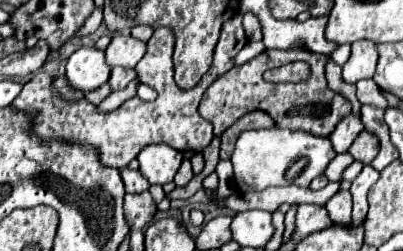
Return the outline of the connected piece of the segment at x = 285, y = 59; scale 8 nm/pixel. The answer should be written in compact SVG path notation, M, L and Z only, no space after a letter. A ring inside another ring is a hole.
M270 49L270 51L264 51L258 57L254 57L250 63L244 63L242 67L234 67L228 73L224 73L222 77L218 77L208 87L208 91L204 93L204 97L200 101L200 115L214 125L214 135L218 135L218 137L236 119L240 119L246 113L258 111L258 109L268 113L274 119L276 127L302 129L302 131L308 131L312 135L328 137L334 131L334 127L338 125L338 121L344 119L352 111L352 107L350 107L346 97L342 97L340 93L336 93L328 87L326 77L324 77L324 65L326 65L326 55L308 53L304 49L294 49L294 51ZM292 61L306 61L310 65L310 77L306 81L290 83L290 85L274 85L274 83L266 83L262 79L266 69L282 67L282 65L292 63Z

